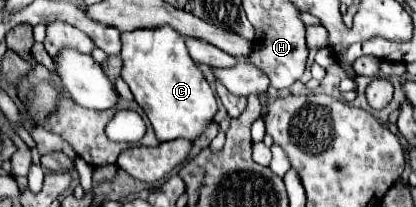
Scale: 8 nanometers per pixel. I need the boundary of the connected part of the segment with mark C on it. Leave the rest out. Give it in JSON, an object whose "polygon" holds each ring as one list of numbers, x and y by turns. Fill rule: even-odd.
{"polygon":[[164,25,164,27,156,27,156,29,140,29,140,31,130,31,130,33,122,33,122,79,128,83,136,103,144,109,146,117,150,119,156,139,158,141,172,141,172,139,188,139,188,141,196,141,214,121,214,115,218,111,218,103,216,103,216,95,210,89,206,77,202,75,202,71,198,69,198,65,192,61,184,37,178,35,172,27]]}

